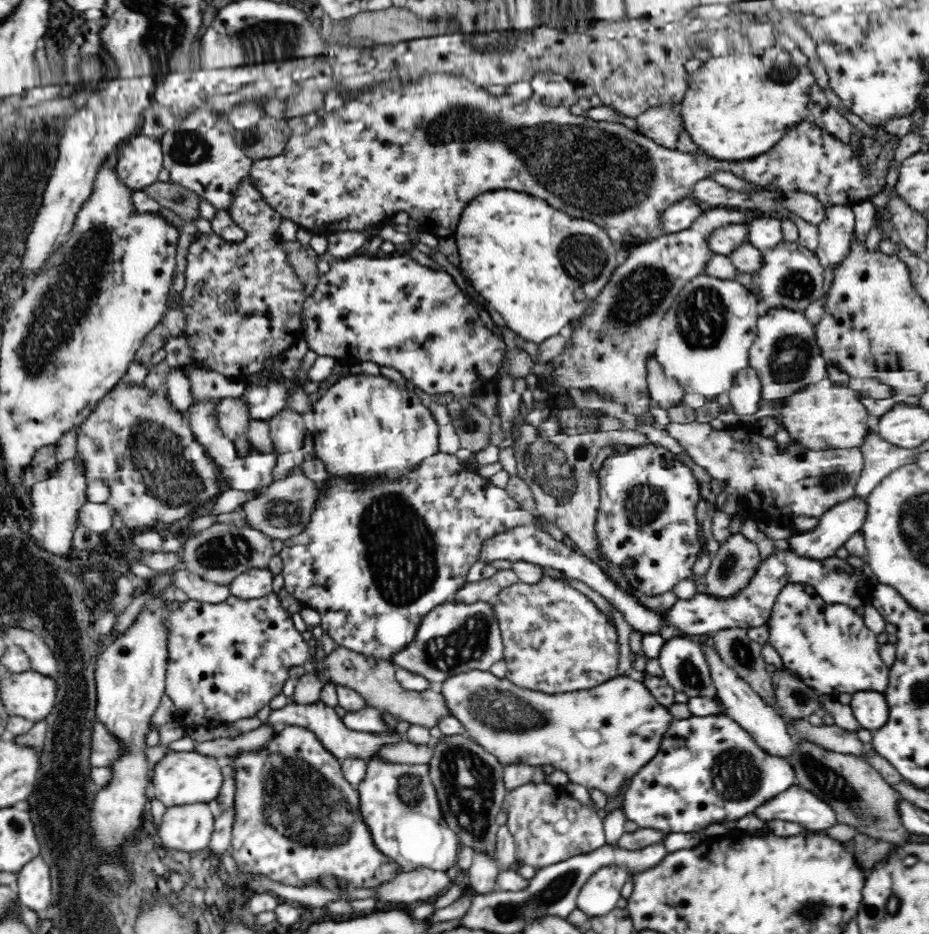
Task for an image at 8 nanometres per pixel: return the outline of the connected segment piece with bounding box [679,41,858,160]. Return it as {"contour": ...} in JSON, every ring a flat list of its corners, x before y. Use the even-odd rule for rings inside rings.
{"contour":[[776,41,761,53,734,52,703,61,698,71,689,76,689,85,680,103,684,130,704,152,720,160,744,160,769,152,778,140,799,122,814,121,820,128,857,147,858,129,849,123,826,99,824,91,806,66,798,66,790,55,788,45]]}

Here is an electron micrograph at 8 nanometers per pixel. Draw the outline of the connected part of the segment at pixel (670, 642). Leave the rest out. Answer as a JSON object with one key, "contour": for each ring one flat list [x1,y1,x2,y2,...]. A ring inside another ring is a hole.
{"contour":[[673,635,666,639,661,646,659,655,657,656,663,677,677,691,685,692,689,698,697,696,716,697,716,689,714,688,708,663,705,661,703,651,698,642,686,635]]}

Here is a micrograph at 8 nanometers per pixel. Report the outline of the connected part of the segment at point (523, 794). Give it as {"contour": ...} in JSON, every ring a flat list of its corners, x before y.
{"contour":[[526,782,507,790,501,811,506,814,505,825,514,837,517,861,536,869,594,852,607,843,603,819,588,805,572,797,563,786]]}

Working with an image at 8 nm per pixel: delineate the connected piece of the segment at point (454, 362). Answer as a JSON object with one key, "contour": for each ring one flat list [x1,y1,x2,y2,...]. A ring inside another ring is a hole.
{"contour":[[378,253,369,256,350,256,346,260,337,260,332,264,330,271,321,276,321,284,318,284,316,290,311,296,306,298,303,308,304,325,303,338,308,343,310,349,318,353,320,356,332,356,339,360,340,358,354,358,357,361,372,360,380,366,388,366,396,369,403,374,406,380,412,385,420,388,428,394,437,394,441,392,450,392,454,398,460,396,460,402,464,402,468,396,474,392,484,393,493,389,496,382,496,376,499,374,501,364,505,355,505,344,502,336,496,335,492,329,486,327,486,324,480,319,480,314,476,308,470,304,468,298,464,296,460,287,458,287,455,278,451,273,440,270,432,270,428,266,422,266,414,260,413,256,404,254,383,254]]}

